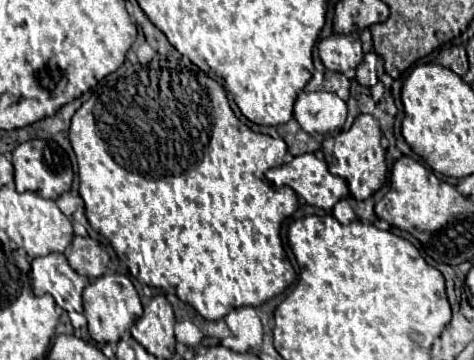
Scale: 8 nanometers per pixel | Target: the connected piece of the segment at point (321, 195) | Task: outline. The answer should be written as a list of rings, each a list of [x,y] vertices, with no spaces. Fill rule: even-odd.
[[[313,153],[293,157],[289,163],[269,169],[265,177],[277,187],[291,187],[309,205],[321,209],[331,209],[343,195],[349,193],[347,181],[331,175],[327,163]]]

